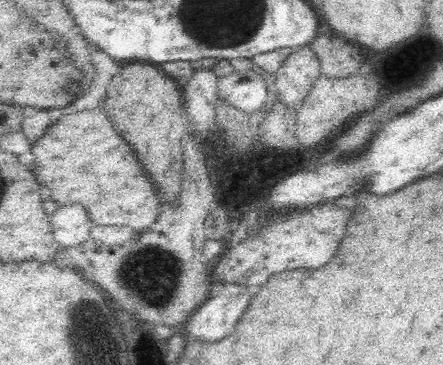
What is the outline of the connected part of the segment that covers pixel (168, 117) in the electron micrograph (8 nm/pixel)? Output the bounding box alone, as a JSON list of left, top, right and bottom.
[103,61,190,206]

